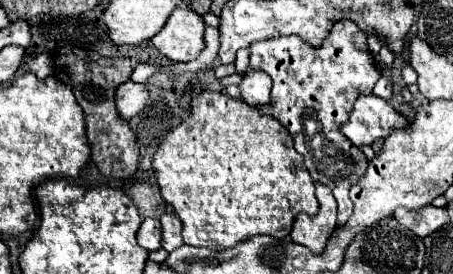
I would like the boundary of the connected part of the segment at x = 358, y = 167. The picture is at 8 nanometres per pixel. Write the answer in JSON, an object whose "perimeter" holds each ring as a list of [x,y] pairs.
{"perimeter":[[[340,19],[332,25],[332,31],[328,33],[328,39],[324,39],[322,47],[308,47],[308,43],[304,43],[304,39],[300,39],[296,35],[252,43],[250,45],[250,67],[260,67],[262,71],[266,71],[272,77],[272,83],[274,83],[272,101],[270,101],[272,115],[286,129],[290,129],[290,135],[294,137],[294,149],[298,153],[302,153],[304,165],[308,167],[312,179],[330,187],[330,191],[338,203],[338,225],[342,225],[352,215],[352,203],[348,197],[350,185],[354,185],[354,181],[358,181],[364,175],[364,171],[368,167],[368,159],[356,145],[352,145],[352,143],[348,143],[348,139],[344,139],[344,135],[340,133],[340,125],[344,125],[348,121],[356,97],[360,93],[372,94],[372,87],[380,79],[380,69],[376,67],[376,63],[370,55],[366,37],[362,37],[362,31],[356,27],[356,23],[352,23],[350,19]]]}

